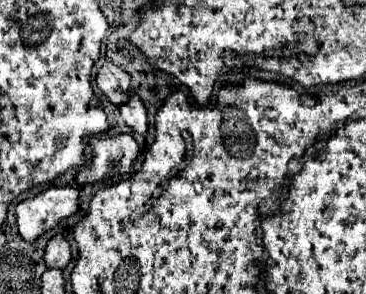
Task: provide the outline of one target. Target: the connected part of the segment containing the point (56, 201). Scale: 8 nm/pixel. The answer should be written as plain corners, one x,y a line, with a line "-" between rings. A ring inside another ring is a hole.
50,187
32,199
16,205
18,231
24,241
34,241
64,217
78,211
78,191
74,187

